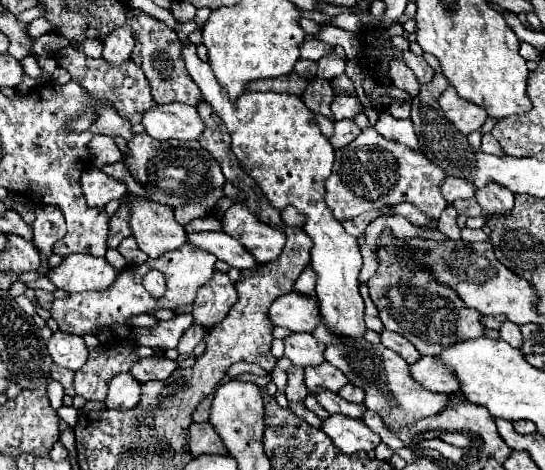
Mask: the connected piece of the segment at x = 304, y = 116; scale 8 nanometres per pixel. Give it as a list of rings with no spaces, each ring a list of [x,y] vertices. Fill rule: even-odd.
[[[182,45],[182,57],[194,83],[200,87],[206,103],[212,105],[216,115],[224,121],[232,143],[230,149],[238,157],[240,167],[256,181],[266,199],[278,211],[288,205],[296,207],[304,215],[302,229],[312,237],[314,247],[310,251],[310,269],[316,273],[316,295],[320,299],[320,313],[334,333],[346,337],[362,337],[364,325],[364,301],[358,291],[358,273],[362,269],[362,255],[358,241],[346,233],[340,221],[334,219],[330,207],[324,201],[326,177],[330,177],[334,163],[334,149],[322,135],[314,121],[312,111],[298,95],[290,93],[250,93],[230,101],[228,93],[218,85],[212,69],[196,55],[196,45]]]

